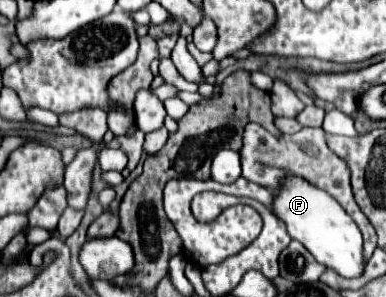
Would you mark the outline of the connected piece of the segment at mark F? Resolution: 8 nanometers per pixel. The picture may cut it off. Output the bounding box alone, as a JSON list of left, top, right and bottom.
[272,177,364,277]

